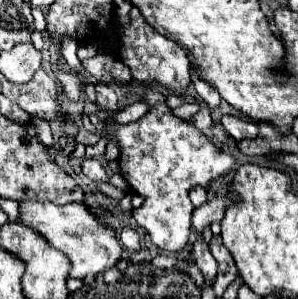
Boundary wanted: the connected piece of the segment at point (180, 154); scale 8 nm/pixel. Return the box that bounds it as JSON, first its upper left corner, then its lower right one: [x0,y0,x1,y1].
[104,84,234,252]

